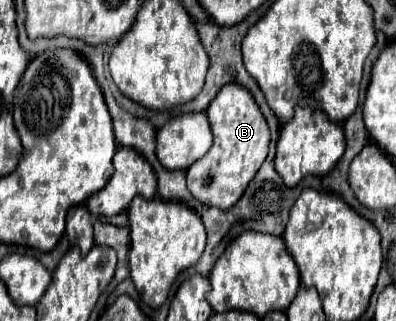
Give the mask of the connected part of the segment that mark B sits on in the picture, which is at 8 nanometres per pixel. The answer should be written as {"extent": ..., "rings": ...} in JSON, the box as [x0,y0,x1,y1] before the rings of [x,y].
{"extent":[187,84,269,210],"rings":[[[239,84],[223,86],[207,108],[207,116],[213,130],[213,146],[187,170],[187,188],[201,204],[227,210],[241,198],[247,184],[267,158],[269,126],[253,94]]]}

